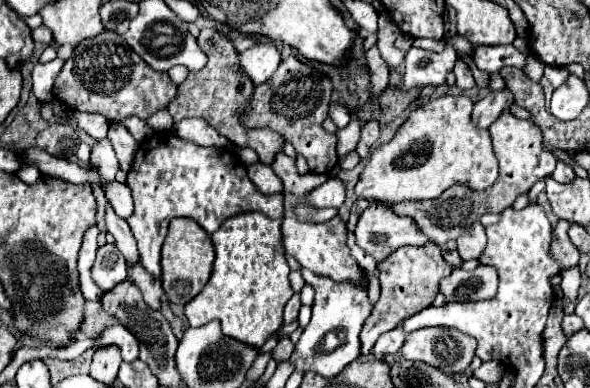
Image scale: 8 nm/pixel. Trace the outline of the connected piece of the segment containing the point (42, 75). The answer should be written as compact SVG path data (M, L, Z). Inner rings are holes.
M53 59L51 63L37 63L35 69L33 69L33 93L37 99L41 99L43 103L49 103L51 97L53 97L53 83L59 75L59 71L63 69L65 65L65 59Z

